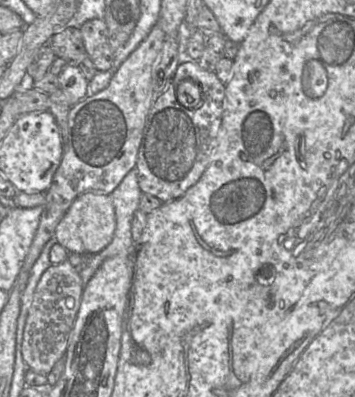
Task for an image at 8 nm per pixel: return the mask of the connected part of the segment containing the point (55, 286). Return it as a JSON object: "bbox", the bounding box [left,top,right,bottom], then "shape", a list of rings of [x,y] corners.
{"bbox":[21,259,84,375],"shape":[[[69,259],[60,264],[52,264],[42,274],[28,311],[21,346],[23,360],[30,370],[47,375],[64,358],[84,286],[80,270]]]}

